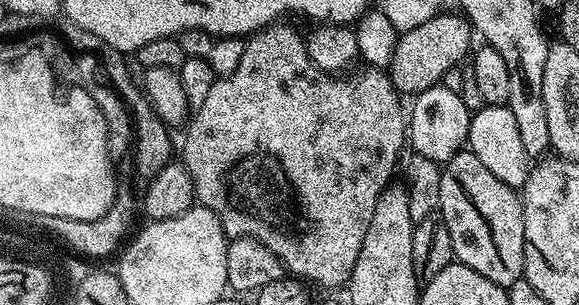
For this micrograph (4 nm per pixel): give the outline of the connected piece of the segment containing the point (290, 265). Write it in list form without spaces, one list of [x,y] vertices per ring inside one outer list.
[[[273,22],[266,28],[260,29],[259,32],[252,33],[243,41],[244,49],[240,52],[240,57],[236,60],[236,69],[229,74],[225,80],[222,78],[216,78],[213,84],[210,86],[210,92],[206,96],[206,100],[202,103],[202,106],[194,112],[192,117],[192,125],[188,128],[188,133],[184,136],[184,157],[182,157],[182,163],[187,168],[190,178],[192,179],[192,185],[196,191],[196,200],[199,201],[203,207],[206,207],[217,216],[220,212],[224,212],[224,216],[236,216],[236,212],[248,212],[248,216],[252,216],[252,232],[260,232],[260,224],[268,224],[268,232],[264,232],[264,236],[272,236],[272,240],[268,240],[265,247],[269,248],[274,255],[276,255],[283,267],[287,269],[293,277],[299,278],[304,282],[313,282],[317,280],[324,288],[336,288],[339,286],[347,285],[350,274],[354,270],[354,262],[358,262],[358,250],[362,250],[362,240],[366,238],[366,230],[370,226],[370,220],[374,214],[374,208],[380,197],[385,190],[388,189],[389,184],[393,183],[395,172],[398,172],[398,164],[396,168],[396,159],[400,156],[400,151],[403,150],[404,144],[406,148],[406,112],[400,109],[400,100],[402,101],[401,93],[397,92],[396,88],[392,85],[391,80],[387,75],[379,68],[365,67],[364,73],[361,76],[356,76],[353,80],[344,80],[348,78],[337,78],[335,75],[323,72],[316,63],[310,58],[310,54],[304,49],[305,37],[299,36],[290,25],[284,24],[288,22]]]

